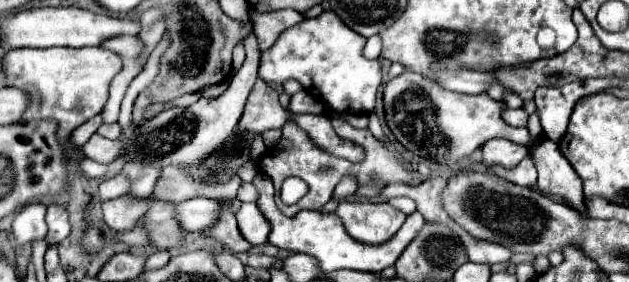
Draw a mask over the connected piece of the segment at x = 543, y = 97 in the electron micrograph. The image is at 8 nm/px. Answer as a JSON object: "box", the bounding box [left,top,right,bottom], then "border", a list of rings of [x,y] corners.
{"box":[534,78,600,142],"border":[[[589,78],[566,84],[562,88],[538,88],[534,102],[538,102],[538,114],[546,138],[558,142],[568,128],[568,118],[574,104],[588,94],[600,91],[600,78]]]}

